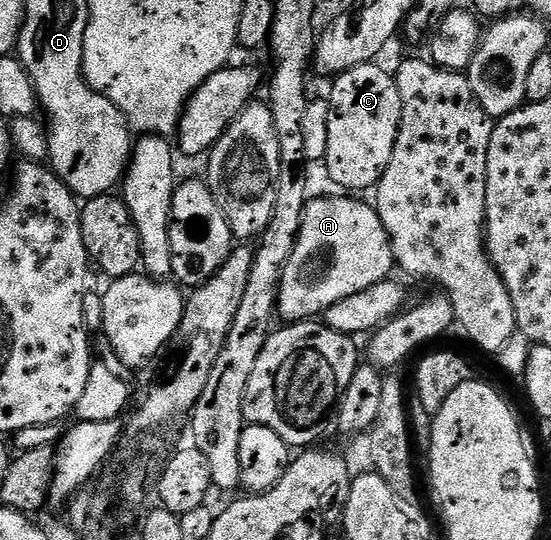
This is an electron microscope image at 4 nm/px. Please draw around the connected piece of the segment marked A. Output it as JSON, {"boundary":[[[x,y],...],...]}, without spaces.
{"boundary":[[[313,196],[304,209],[296,246],[280,276],[278,313],[285,317],[285,322],[295,323],[319,318],[330,307],[334,307],[334,303],[350,299],[350,295],[358,295],[358,291],[366,291],[366,287],[377,285],[379,281],[387,281],[393,276],[392,243],[375,208],[369,202],[367,205],[364,201],[355,201],[352,198],[355,196],[340,196],[344,197]]]}

